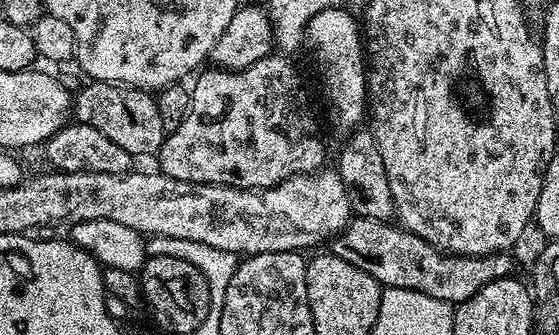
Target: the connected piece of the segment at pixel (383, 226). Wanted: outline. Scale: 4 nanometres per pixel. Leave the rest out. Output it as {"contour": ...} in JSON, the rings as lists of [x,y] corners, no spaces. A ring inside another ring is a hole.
{"contour":[[[354,216],[349,226],[332,238],[331,251],[339,259],[347,259],[359,271],[367,271],[371,279],[375,279],[386,289],[406,289],[407,291],[423,291],[423,295],[431,295],[431,299],[443,299],[450,303],[466,301],[479,291],[479,287],[487,287],[495,279],[514,276],[513,253],[492,253],[482,257],[456,257],[454,253],[443,253],[431,243],[419,239],[419,235],[408,233],[396,224],[370,217]]]}

